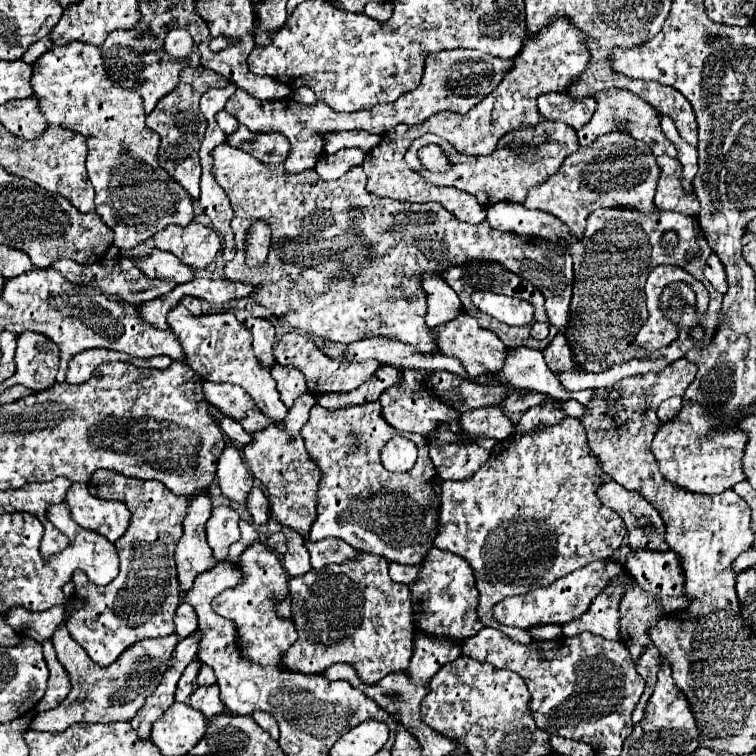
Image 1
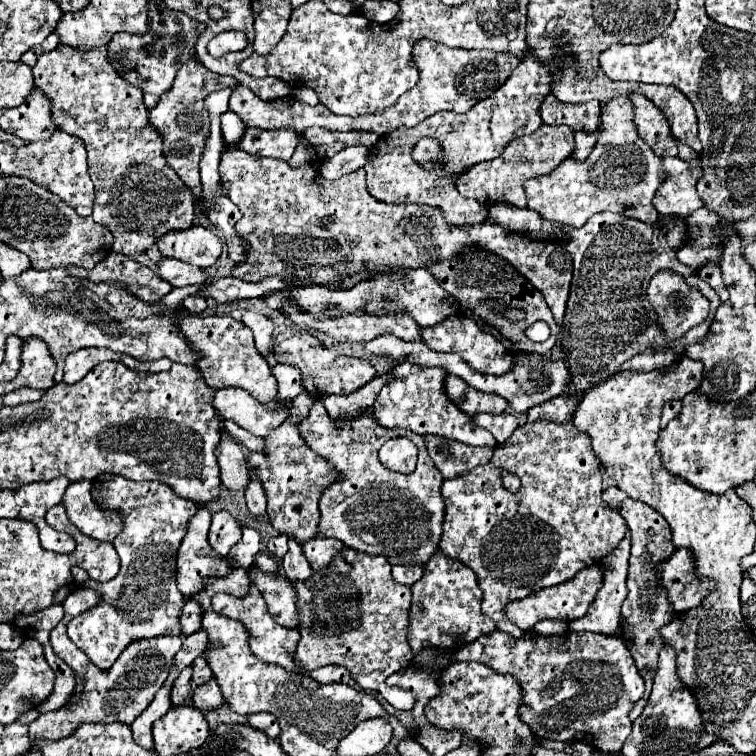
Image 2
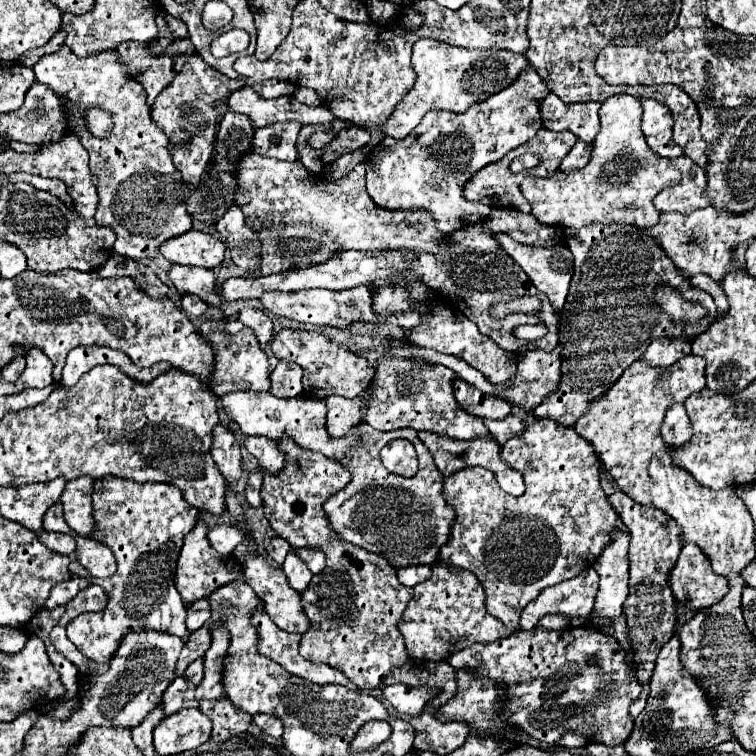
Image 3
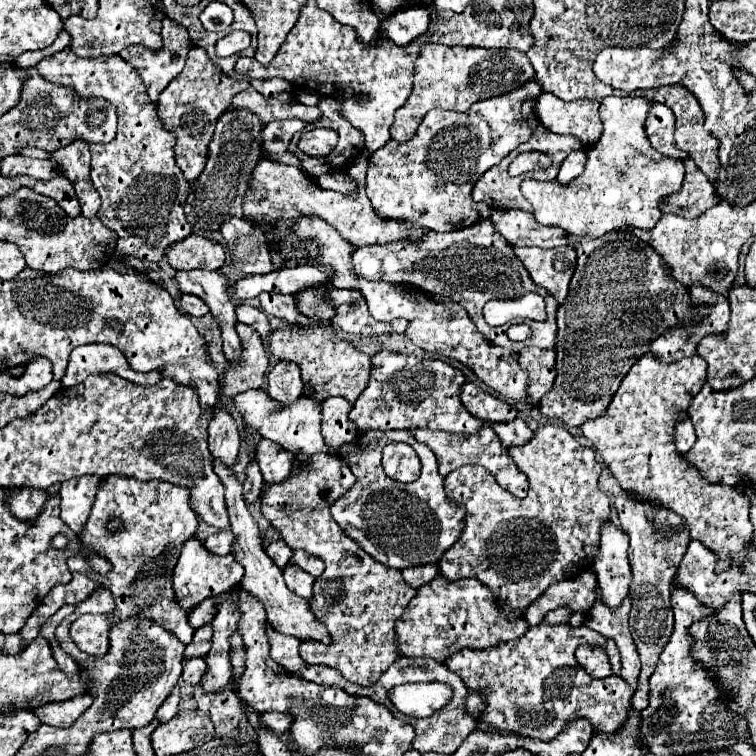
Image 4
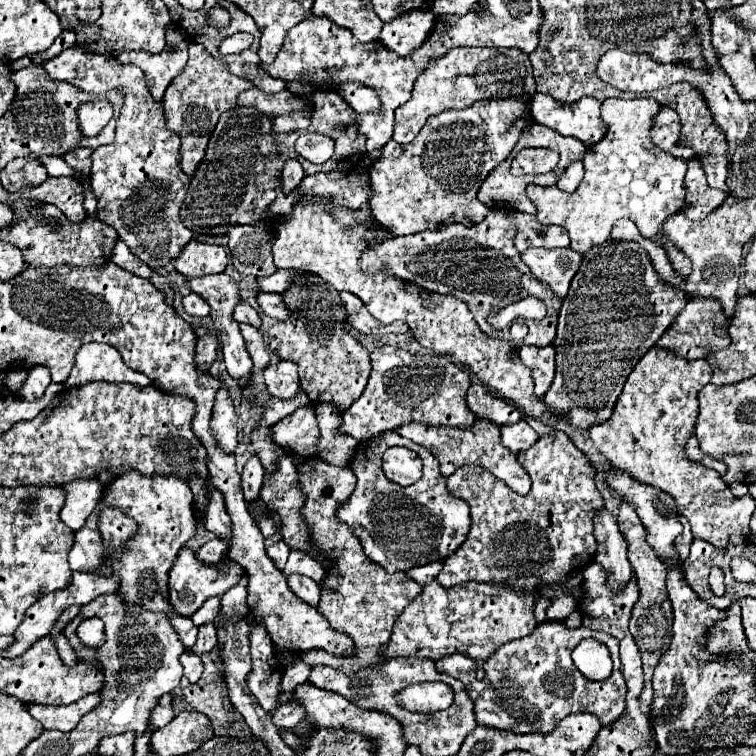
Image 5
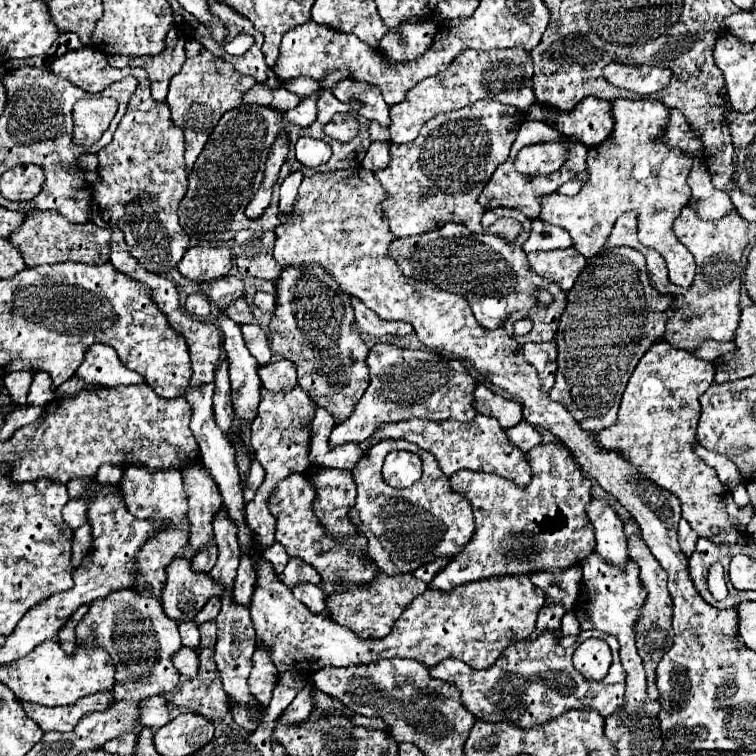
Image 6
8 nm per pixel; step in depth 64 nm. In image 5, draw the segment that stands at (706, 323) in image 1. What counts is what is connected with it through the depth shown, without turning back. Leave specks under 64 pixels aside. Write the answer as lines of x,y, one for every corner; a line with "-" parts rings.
606,240
604,244
584,252
582,264
572,278
570,292
562,300
558,314
558,334
554,340
556,378
550,390
544,394
548,408
556,408
562,416
568,418
570,426
580,430
608,420
628,374
640,360
640,352
644,356
644,352
648,352
658,342
658,338
682,312
686,302
688,296
684,296
684,292
664,284
664,280
656,276
652,260
648,260
648,252
644,252
640,244
628,240

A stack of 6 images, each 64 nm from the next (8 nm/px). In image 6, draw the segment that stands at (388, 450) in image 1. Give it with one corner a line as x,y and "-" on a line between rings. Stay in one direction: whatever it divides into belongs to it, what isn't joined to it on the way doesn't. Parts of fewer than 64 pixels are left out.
398,450
390,452
384,460
382,474
384,480
394,488
408,488
422,476
422,462
416,454

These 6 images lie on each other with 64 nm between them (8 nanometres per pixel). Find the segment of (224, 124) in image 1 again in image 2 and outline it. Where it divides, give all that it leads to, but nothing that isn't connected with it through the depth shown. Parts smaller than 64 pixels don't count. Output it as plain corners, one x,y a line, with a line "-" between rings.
224,112
220,122
222,122
222,136
224,136
226,146
236,146
236,142
244,134
244,128
246,128
244,122
234,112

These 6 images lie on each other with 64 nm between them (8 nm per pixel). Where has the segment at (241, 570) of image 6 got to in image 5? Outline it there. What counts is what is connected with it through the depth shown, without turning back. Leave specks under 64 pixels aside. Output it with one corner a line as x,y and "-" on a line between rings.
242,578
240,584
236,584
234,588
228,590
222,596
220,604
222,604
220,616
224,620
228,620
228,616
242,616
244,612
248,612
248,608
246,608
246,578

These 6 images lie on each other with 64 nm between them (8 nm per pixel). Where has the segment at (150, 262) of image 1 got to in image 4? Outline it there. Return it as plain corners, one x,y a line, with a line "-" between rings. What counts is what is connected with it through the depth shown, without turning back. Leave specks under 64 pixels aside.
184,270
176,272
176,282
180,286
180,292
184,294
196,294
202,298
214,318
218,320
222,328
222,340
224,340
224,354
228,360
240,358
240,338
236,334
236,314
234,314
234,302
228,294
228,280
220,272
210,270

